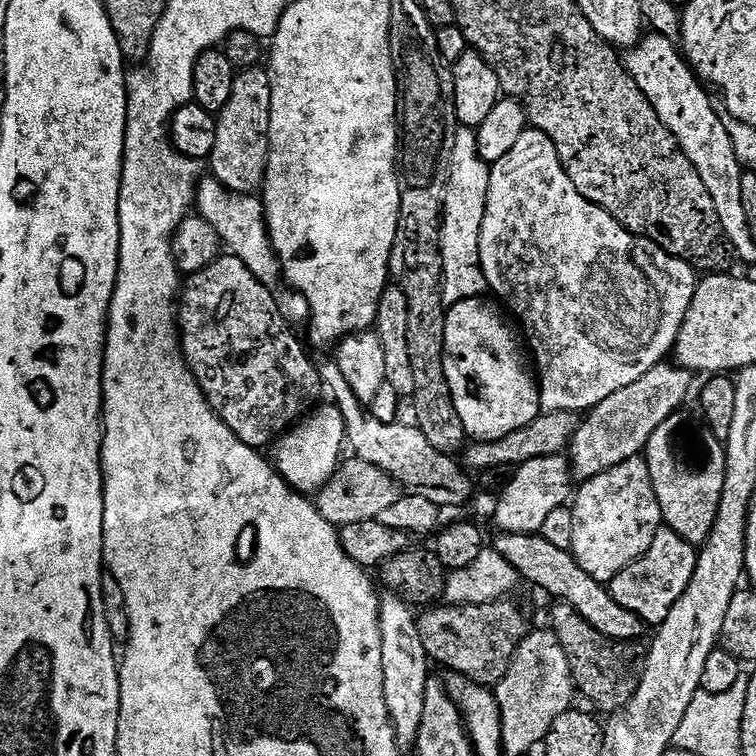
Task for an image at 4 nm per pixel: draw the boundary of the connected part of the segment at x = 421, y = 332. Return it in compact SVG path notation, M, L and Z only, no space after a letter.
M400 204L398 234L388 267L391 279L406 296L410 305L410 326L406 343L410 349L410 363L414 365L414 401L416 427L426 434L434 450L456 454L465 447L464 423L458 418L456 399L452 397L448 381L448 367L444 365L444 343L448 329L448 313L444 303L444 263L440 253L440 225L444 204Z

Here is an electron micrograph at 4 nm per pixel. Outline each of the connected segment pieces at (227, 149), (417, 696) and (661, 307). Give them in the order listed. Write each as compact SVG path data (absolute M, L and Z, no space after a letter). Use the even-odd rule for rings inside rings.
M261 67L237 71L230 102L215 117L217 138L210 157L211 175L232 192L252 194L264 183L270 150L270 94L272 78Z
M388 594L380 602L380 633L382 634L382 686L386 698L388 717L396 731L396 744L401 750L415 749L418 730L422 726L422 706L426 704L426 686L430 683L428 676L428 660L430 654L424 645L424 637L420 635L417 613L408 603L395 594Z
M529 127L514 142L514 150L498 162L491 165L490 190L486 194L486 214L482 218L482 234L480 235L480 265L486 274L486 282L491 295L496 295L497 301L504 300L503 307L509 313L513 312L518 319L524 323L524 328L528 331L528 344L530 356L536 359L534 372L538 377L538 404L544 412L574 412L577 414L587 413L593 408L597 408L610 394L618 394L618 390L626 390L634 382L638 382L647 372L654 370L659 364L665 363L664 356L673 351L676 347L684 319L690 310L690 302L696 293L698 283L697 269L672 256L666 250L659 248L654 242L650 242L641 236L635 236L633 232L627 232L615 218L604 208L599 208L596 204L591 204L570 182L562 162L558 158L558 150L554 142L536 128Z

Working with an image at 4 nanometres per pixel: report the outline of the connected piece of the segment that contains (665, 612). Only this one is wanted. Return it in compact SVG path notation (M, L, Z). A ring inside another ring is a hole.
M661 530L650 543L650 550L642 554L633 564L626 566L612 580L610 591L618 606L626 606L644 620L645 625L658 626L674 610L674 602L682 598L690 578L696 572L697 549L671 530Z

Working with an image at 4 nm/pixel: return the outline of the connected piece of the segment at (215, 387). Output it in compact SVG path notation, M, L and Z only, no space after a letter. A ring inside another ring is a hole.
M231 254L221 255L220 259L216 260L209 268L195 273L189 280L192 281L189 284L187 281L183 285L182 295L178 300L178 328L182 333L182 347L184 358L188 361L188 369L204 392L204 397L208 399L209 406L218 414L220 421L246 446L257 450L264 450L264 447L267 449L269 446L275 445L276 441L289 428L293 427L301 418L307 417L309 411L321 403L325 390L324 383L320 381L320 369L315 363L312 365L307 350L300 345L299 338L292 333L295 332L293 325L289 324L286 317L278 310L278 302L273 289L262 286L262 282L258 282L258 278L254 278L254 274L250 274L250 270L246 270L246 266L242 266L242 262L236 256Z

